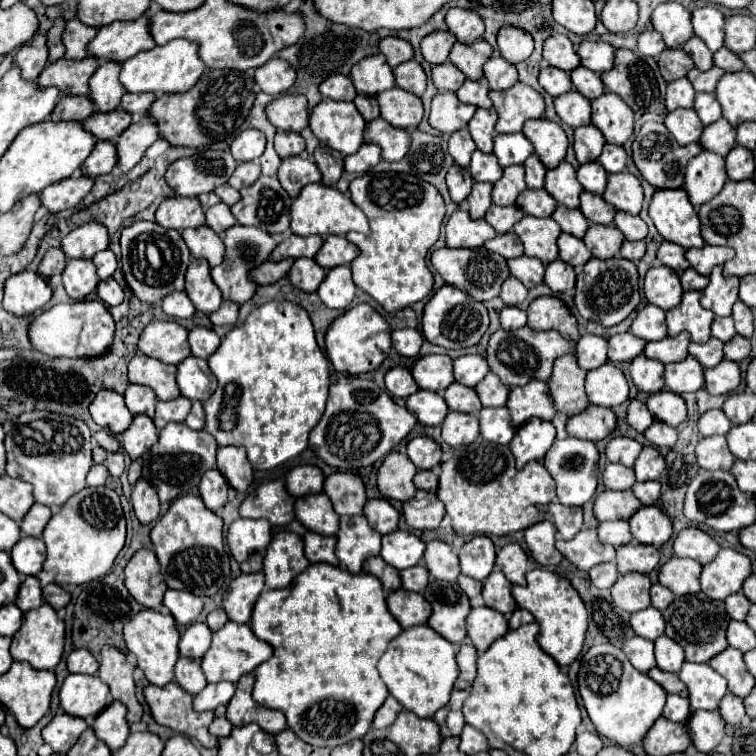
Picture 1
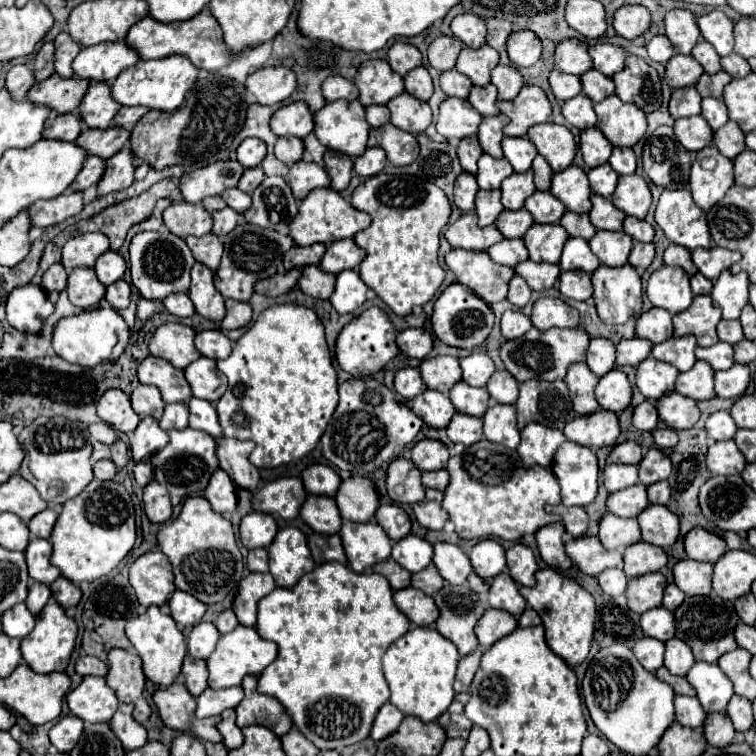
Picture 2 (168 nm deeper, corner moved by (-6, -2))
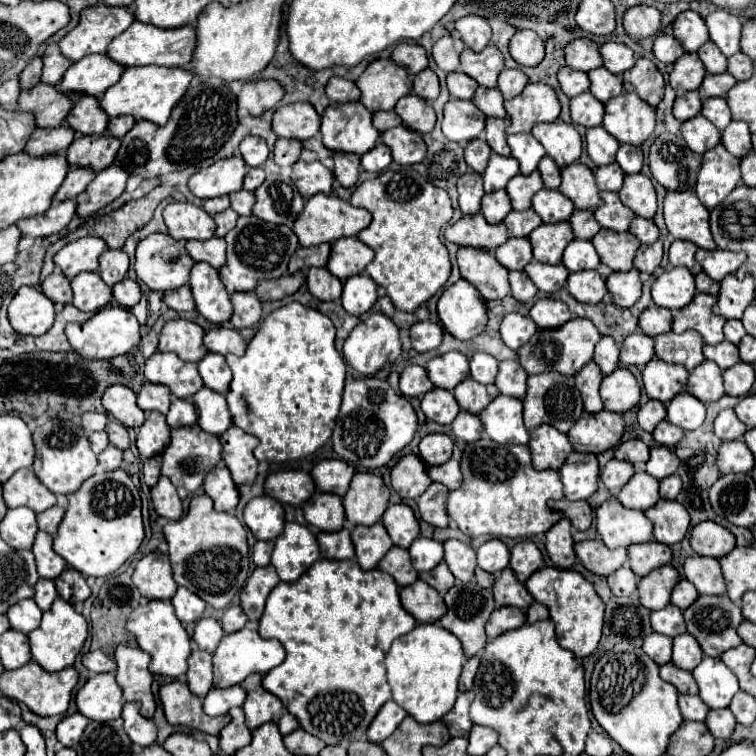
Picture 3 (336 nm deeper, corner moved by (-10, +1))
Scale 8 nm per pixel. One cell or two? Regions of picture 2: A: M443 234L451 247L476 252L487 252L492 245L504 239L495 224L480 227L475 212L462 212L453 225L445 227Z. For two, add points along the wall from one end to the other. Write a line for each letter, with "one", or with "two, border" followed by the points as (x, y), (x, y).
A: one

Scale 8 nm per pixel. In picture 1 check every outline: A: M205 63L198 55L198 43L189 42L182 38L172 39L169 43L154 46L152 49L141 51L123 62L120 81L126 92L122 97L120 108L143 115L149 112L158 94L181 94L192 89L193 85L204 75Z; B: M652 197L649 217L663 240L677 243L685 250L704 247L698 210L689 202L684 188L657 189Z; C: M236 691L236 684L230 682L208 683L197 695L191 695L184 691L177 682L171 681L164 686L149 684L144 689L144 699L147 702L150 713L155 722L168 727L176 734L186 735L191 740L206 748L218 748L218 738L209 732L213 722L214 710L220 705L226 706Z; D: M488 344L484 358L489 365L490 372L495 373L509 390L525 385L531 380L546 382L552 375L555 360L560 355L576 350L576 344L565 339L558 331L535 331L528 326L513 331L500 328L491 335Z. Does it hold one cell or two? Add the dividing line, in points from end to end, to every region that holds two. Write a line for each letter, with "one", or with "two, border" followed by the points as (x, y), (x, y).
A: two, border (126, 92), (140, 93), (149, 91), (156, 95)
B: one
C: two, border (193, 696), (192, 708), (194, 710), (210, 709), (213, 711)
D: one

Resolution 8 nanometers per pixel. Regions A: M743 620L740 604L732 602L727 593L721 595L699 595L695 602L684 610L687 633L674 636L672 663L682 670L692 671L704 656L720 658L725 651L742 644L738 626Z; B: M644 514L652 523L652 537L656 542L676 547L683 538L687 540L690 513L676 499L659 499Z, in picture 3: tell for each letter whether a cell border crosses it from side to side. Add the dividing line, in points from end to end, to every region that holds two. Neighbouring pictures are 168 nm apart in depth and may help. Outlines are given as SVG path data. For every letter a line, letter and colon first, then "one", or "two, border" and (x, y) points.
A: two, border (687, 633), (698, 644), (704, 655)
B: one

